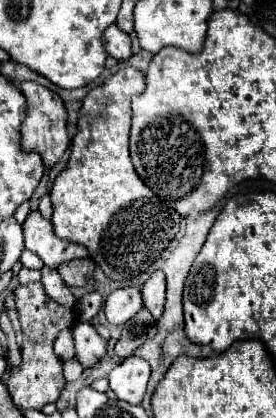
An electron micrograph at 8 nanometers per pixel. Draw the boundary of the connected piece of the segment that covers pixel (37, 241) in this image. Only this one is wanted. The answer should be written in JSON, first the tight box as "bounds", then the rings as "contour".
{"bounds":[22,212,90,268],"contour":[[[30,212],[26,222],[22,224],[24,228],[24,244],[26,250],[34,252],[40,256],[40,260],[48,266],[48,268],[58,268],[64,262],[70,260],[82,260],[88,258],[90,254],[84,250],[84,246],[72,244],[72,242],[64,242],[54,234],[52,222],[42,218],[42,214],[38,212]]]}

